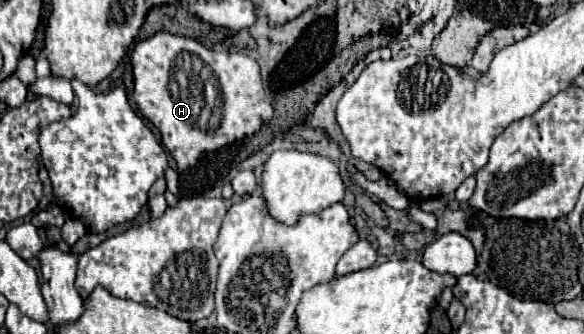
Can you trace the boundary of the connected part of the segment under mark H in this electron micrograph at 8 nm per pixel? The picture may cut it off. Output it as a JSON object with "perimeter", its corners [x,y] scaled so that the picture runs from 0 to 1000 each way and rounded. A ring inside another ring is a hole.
{"perimeter":[[[267,99],[264,111],[233,129],[226,153],[229,195],[229,302],[240,338],[260,362],[277,398],[277,428],[305,482],[305,512],[329,500],[353,452],[370,452],[404,416],[418,416],[442,392],[452,362],[466,356],[466,302],[452,278],[442,189],[418,159],[373,159],[336,117],[305,111],[295,99]]]}

